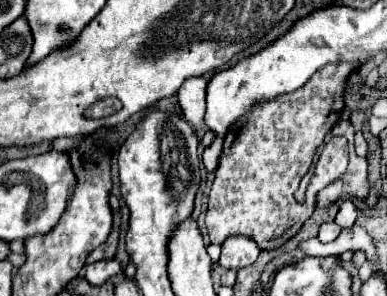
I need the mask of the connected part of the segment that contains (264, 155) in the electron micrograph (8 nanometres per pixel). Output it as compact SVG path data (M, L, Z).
M342 72L340 78L324 78L324 82L328 82L324 90L308 90L308 84L304 84L292 94L256 102L252 114L244 114L240 122L230 126L230 132L224 136L222 158L208 196L206 228L214 244L222 244L228 236L240 234L252 238L260 250L280 248L312 216L318 192L344 174L348 168L348 142L344 138L332 138L324 144L314 166L306 201L296 204L294 192L308 172L308 164L312 164L318 146L344 110Z

